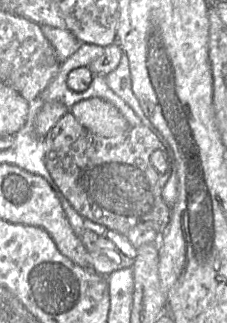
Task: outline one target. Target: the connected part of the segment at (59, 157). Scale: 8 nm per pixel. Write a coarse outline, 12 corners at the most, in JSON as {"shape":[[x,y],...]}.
{"shape":[[68,111],[44,138],[45,165],[83,218],[160,236],[171,175],[145,125],[116,137]]}

